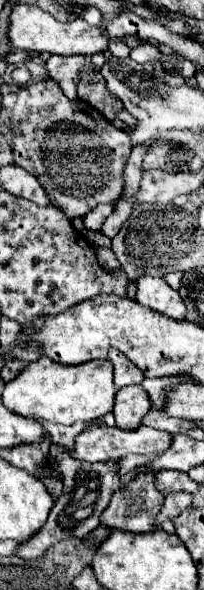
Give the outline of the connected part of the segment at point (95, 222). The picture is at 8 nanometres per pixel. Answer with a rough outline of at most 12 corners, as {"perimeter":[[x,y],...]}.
{"perimeter":[[112,204],[98,205],[84,218],[84,226],[100,230],[113,212]]}

